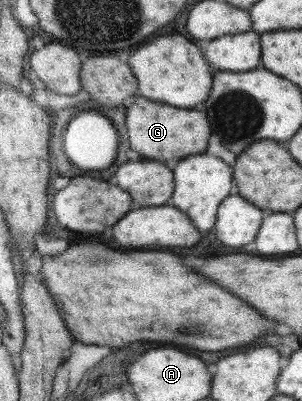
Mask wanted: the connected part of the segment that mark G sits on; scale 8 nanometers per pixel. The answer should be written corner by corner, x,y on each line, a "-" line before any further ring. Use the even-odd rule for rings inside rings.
136,97
136,101
126,111
126,133
128,133
130,149
138,151
148,159
170,161
170,159
182,159
194,153
204,153
212,131
204,111
178,109
178,107

